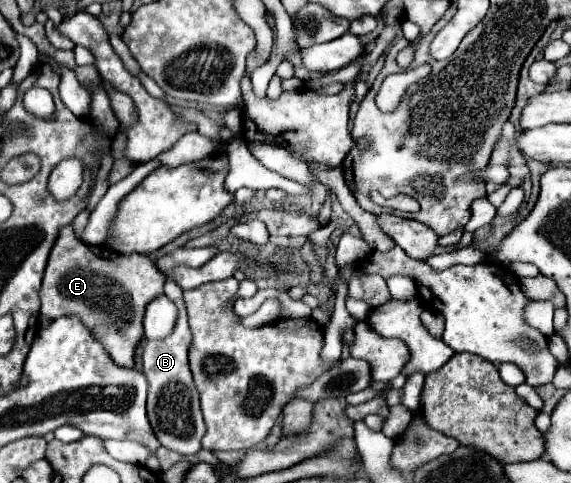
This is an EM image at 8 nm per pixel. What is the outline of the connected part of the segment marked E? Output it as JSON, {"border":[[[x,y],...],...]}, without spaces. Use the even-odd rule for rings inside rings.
{"border":[[[66,225],[60,229],[56,243],[50,251],[50,259],[44,271],[42,279],[42,289],[40,289],[40,299],[42,299],[42,309],[48,319],[58,319],[62,315],[78,315],[82,323],[92,331],[102,345],[106,345],[108,353],[112,359],[122,365],[122,367],[132,367],[134,365],[134,349],[138,341],[142,339],[142,317],[144,317],[144,307],[158,295],[162,295],[166,277],[156,269],[156,265],[150,261],[148,255],[116,255],[114,251],[106,249],[104,245],[84,245],[82,241],[76,239],[76,233],[72,225]]]}

